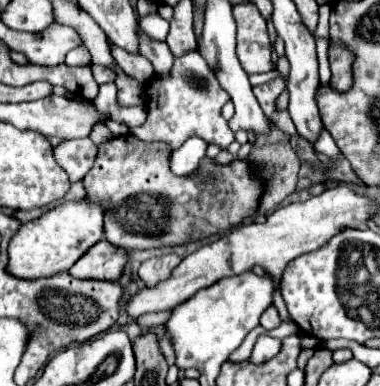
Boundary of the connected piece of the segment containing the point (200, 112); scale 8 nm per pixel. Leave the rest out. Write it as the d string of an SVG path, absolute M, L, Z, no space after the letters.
M193 50L183 58L175 58L171 78L153 78L147 84L149 116L143 126L131 128L131 132L145 142L165 142L171 150L177 150L193 134L203 138L207 144L217 144L221 150L227 150L227 146L235 142L235 132L221 114L227 100L227 92L219 86L219 82L215 82L211 70L207 70L207 62L203 62L199 52Z

